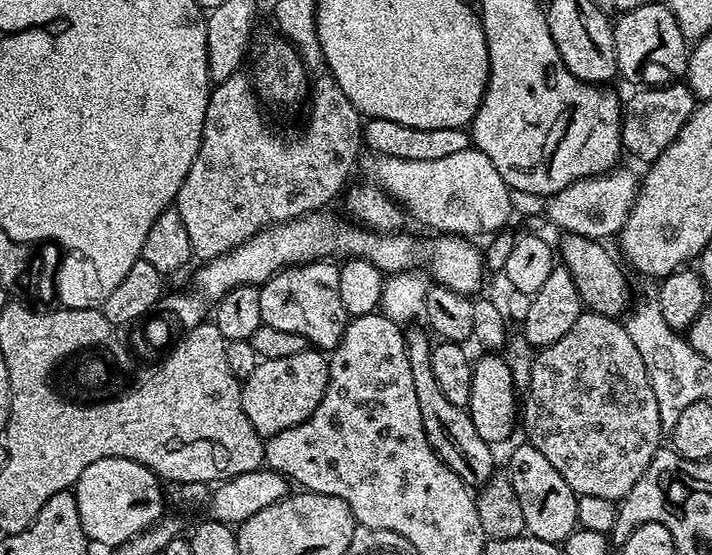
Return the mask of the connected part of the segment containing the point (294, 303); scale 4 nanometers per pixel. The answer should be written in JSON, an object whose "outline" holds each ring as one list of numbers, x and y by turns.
{"outline":[[331,259,283,268,277,276,259,285,264,323,274,326,274,330,286,330,286,334,302,334,313,349,336,348,350,319,346,306,342,306,339,273,340,264]]}

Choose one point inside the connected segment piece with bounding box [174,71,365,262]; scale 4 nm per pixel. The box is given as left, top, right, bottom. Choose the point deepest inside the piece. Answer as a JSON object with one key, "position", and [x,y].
{"position":[244,178]}

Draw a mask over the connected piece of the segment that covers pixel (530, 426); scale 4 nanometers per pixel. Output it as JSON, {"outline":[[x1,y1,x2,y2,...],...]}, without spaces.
{"outline":[[586,310,580,314,578,321,574,322,574,326,558,342,552,343,550,347,539,349,535,355,536,361,533,363,530,374,530,386,522,400,522,426,524,422,524,432,528,435,525,436,527,443,542,450,542,455,550,461,550,466,554,466,554,470,558,470,558,474,566,478,569,486,576,491,577,497,593,496,617,502,623,500,626,494,630,494,630,490,634,490,634,482,638,482,638,478,646,474,646,466,650,466,654,454,662,447,662,441,660,441,662,429,658,418,658,401,654,398,654,386,650,386,650,374,646,370,646,362,642,362,642,356,631,341,627,327,615,317]]}

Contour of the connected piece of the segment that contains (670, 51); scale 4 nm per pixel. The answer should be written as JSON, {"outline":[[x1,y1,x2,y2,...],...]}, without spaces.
{"outline":[[650,2,638,10,621,12,615,17,612,29,616,71,621,77,633,80,636,86,663,86,683,81,687,77,690,41,683,36,666,3]]}

